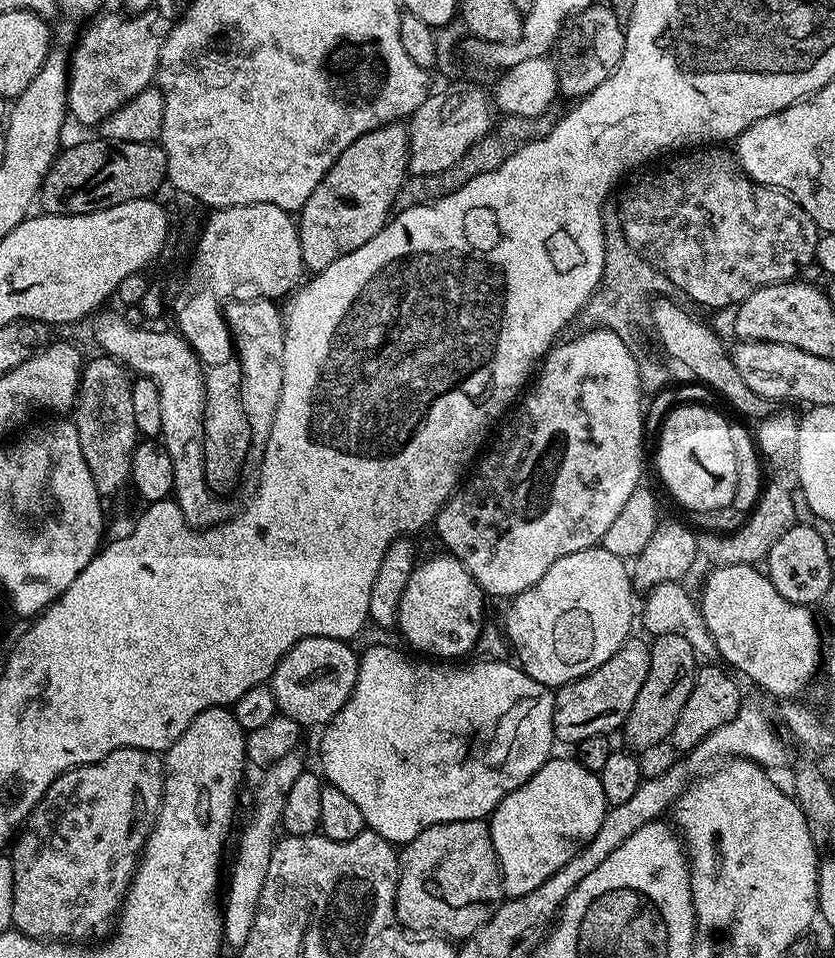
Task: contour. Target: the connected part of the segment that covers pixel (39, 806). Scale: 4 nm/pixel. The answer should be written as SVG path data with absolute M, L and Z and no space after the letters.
M119 748L110 754L106 754L106 758L102 758L93 764L83 764L80 768L71 768L69 772L64 772L55 780L50 786L50 790L46 790L46 794L34 806L34 810L26 823L19 829L18 835L15 837L14 843L10 848L10 855L12 858L12 869L14 870L14 878L12 879L12 893L14 894L14 906L12 907L12 923L15 931L25 932L27 936L32 936L36 940L50 940L53 942L96 942L101 938L107 937L114 928L114 917L119 913L120 908L124 905L124 896L128 893L128 887L132 885L132 875L136 872L136 866L140 862L141 855L144 851L144 843L148 841L148 836L152 832L153 826L156 824L156 819L160 813L160 803L164 797L164 762L161 753L147 752L141 748Z

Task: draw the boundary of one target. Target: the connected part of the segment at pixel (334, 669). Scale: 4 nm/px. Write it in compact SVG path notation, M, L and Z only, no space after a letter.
M321 636L298 641L272 672L270 687L279 715L294 718L302 726L329 724L346 706L358 678L360 657L352 647L351 643Z

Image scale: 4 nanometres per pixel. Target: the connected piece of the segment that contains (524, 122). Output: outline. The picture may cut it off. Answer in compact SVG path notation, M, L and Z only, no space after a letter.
M549 110L537 116L505 115L504 121L501 124L499 121L491 132L487 132L482 139L474 142L474 146L470 146L470 150L466 150L466 154L462 154L462 158L458 158L458 162L454 162L454 166L450 166L450 170L442 170L438 174L426 174L425 176L409 175L396 195L395 211L405 212L414 206L436 204L442 198L446 198L446 194L454 194L454 190L466 186L466 182L470 182L482 174L490 174L490 170L498 170L502 166L502 162L506 162L506 158L510 158L510 154L522 150L522 146L526 146L530 142L544 140L546 134L550 134L550 130L554 130L554 126L560 121L560 118L561 113L556 110Z

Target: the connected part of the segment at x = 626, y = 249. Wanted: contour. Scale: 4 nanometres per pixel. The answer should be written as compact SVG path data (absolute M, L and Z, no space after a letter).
M610 198L602 206L603 230L603 274L594 294L583 304L575 321L567 327L569 335L579 335L581 331L593 328L608 329L624 339L631 339L636 330L651 323L651 308L655 298L671 293L672 287L664 274L657 270L648 260L642 259L626 241L622 230L620 205Z

